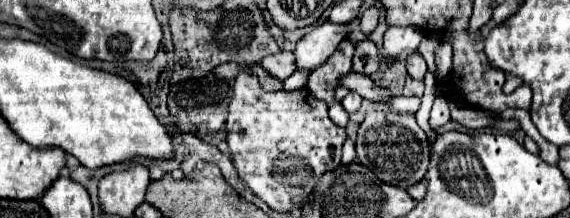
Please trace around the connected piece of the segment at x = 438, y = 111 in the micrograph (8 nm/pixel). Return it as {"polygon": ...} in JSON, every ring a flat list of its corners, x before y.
{"polygon":[[436,98,434,100,434,106,432,106,432,114,430,114,430,126,432,128,440,128,444,124,448,124,452,118,450,118,450,108,448,108,448,102,444,98]]}

